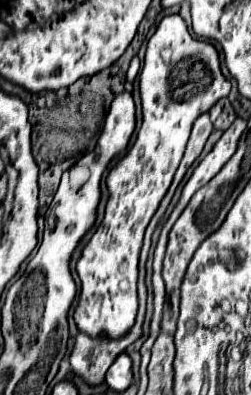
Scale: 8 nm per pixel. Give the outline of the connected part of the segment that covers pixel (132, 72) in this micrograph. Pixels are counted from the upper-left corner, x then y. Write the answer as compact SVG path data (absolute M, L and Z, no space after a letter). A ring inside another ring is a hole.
M138 56L133 57L126 73L126 82L127 82L126 90L128 92L133 91L133 82L140 72L140 66L141 63Z

